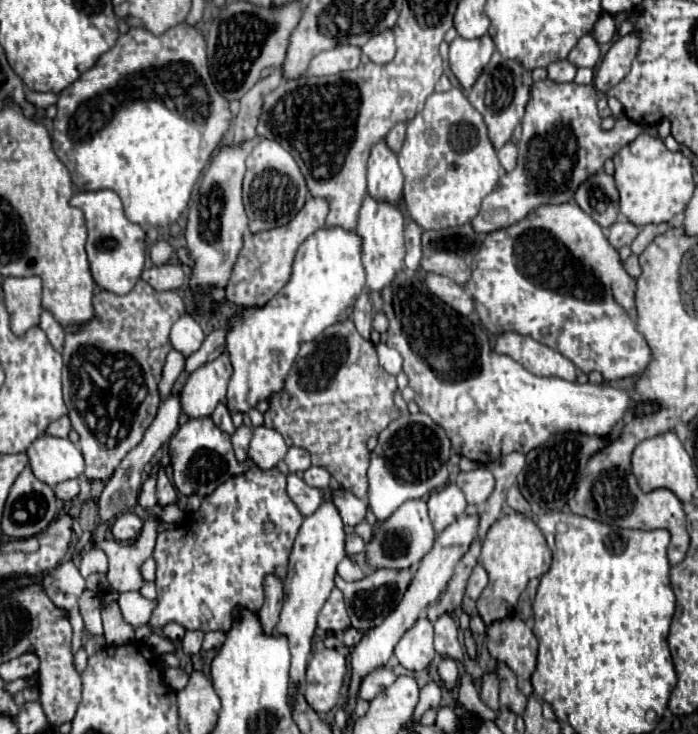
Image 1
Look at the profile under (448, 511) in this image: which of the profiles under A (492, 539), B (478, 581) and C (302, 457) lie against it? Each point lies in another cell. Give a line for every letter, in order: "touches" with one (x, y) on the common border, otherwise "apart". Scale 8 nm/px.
A: apart
B: apart
C: apart

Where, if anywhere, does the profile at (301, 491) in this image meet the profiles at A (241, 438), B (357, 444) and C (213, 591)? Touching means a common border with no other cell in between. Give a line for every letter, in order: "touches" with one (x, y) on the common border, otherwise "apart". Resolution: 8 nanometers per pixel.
A: apart
B: apart
C: touches (290, 497)

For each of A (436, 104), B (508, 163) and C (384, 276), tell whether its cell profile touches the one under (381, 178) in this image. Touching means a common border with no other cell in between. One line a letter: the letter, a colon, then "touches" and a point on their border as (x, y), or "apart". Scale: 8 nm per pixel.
A: touches (403, 179)
B: apart
C: touches (383, 201)

